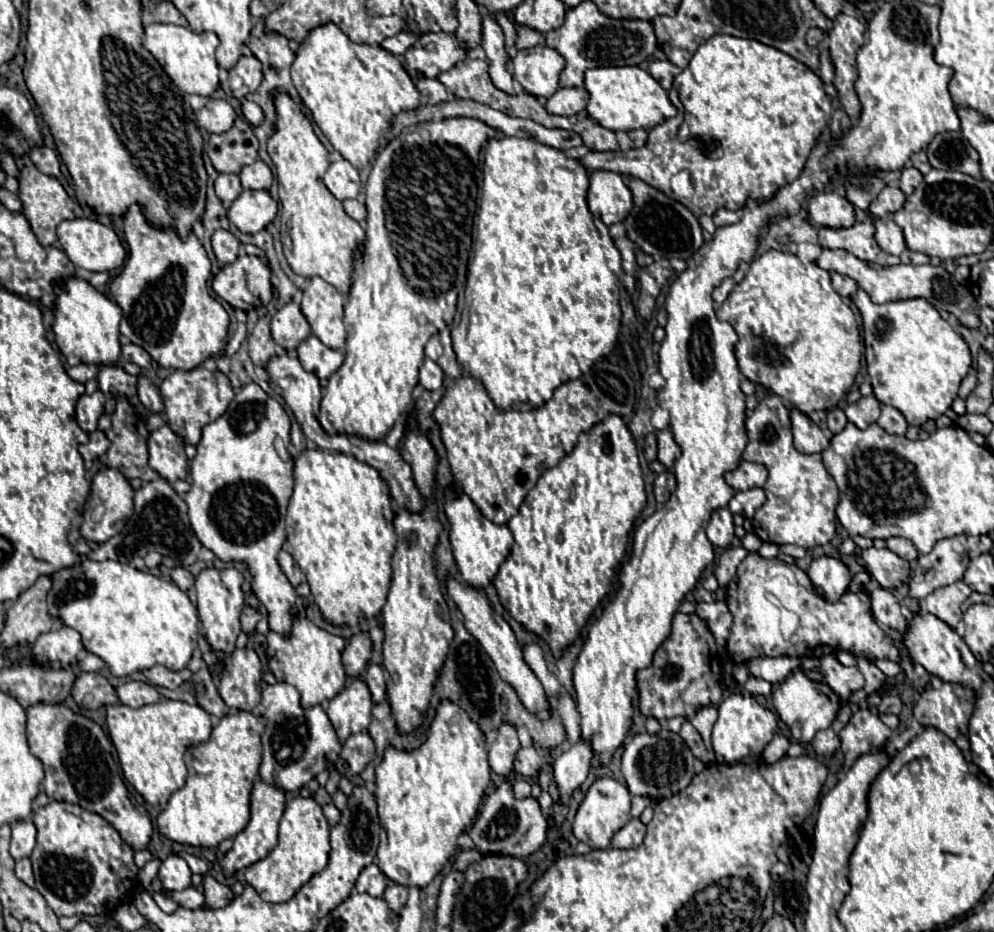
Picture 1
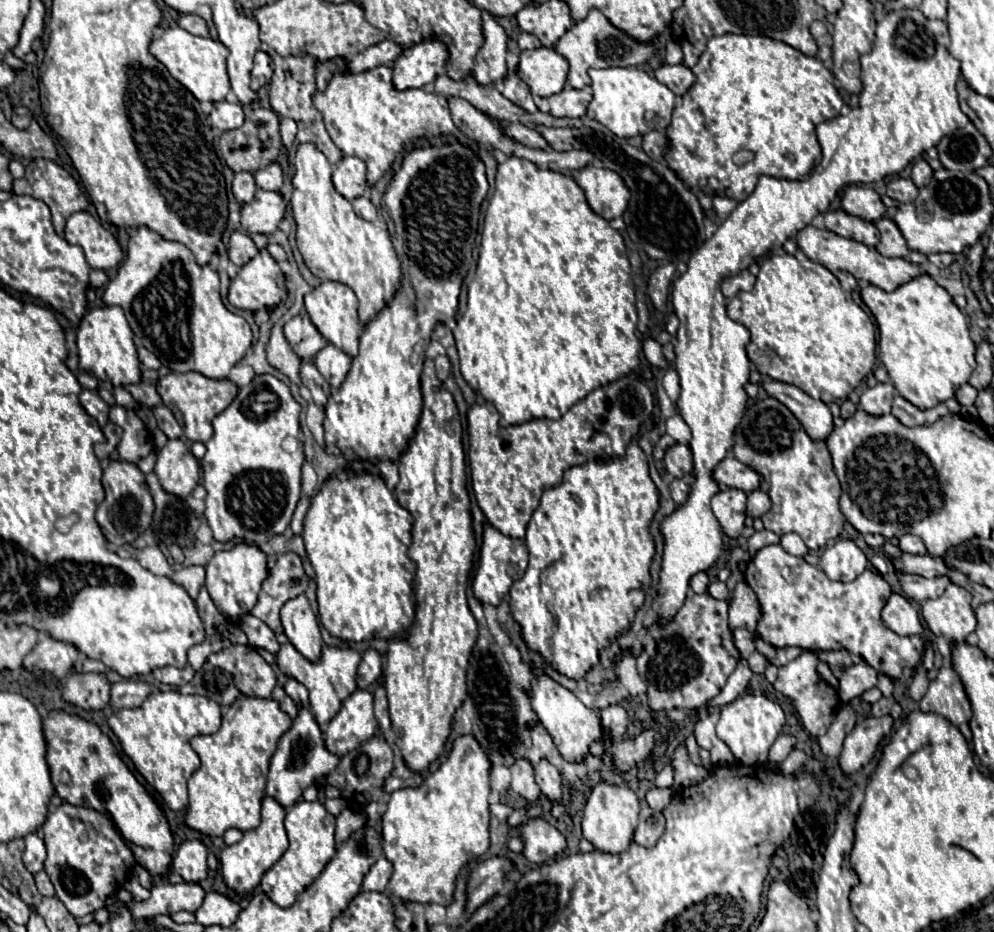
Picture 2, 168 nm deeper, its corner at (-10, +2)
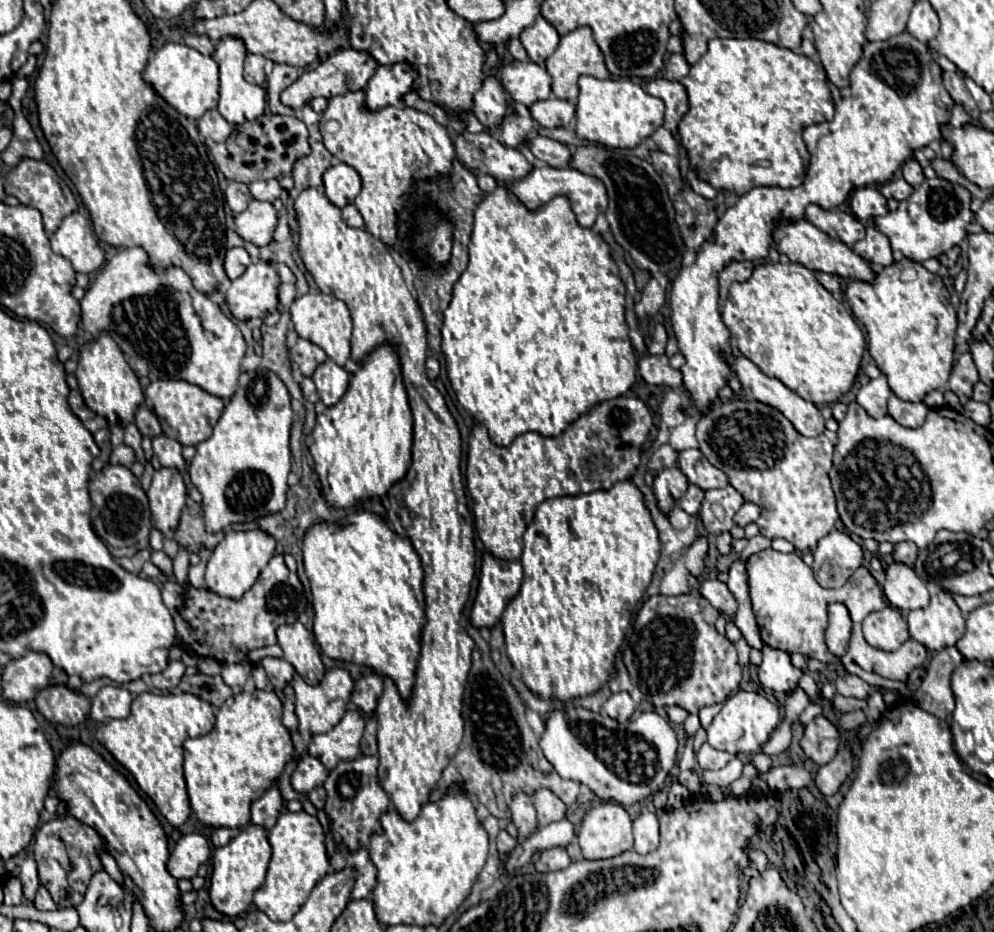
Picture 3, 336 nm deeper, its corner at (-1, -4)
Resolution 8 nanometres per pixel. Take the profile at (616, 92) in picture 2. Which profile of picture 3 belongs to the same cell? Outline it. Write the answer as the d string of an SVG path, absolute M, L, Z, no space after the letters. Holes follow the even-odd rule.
M579 76L579 104L575 126L579 138L587 138L611 148L635 148L663 124L663 112L663 100L647 94L639 84L633 84L631 80L599 80L591 76Z

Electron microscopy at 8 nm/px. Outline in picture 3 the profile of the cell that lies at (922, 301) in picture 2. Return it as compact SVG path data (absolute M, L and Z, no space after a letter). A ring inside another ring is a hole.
M903 258L883 268L871 284L851 282L845 290L845 299L855 318L865 324L869 354L887 376L897 398L921 402L927 394L941 390L949 382L955 356L957 314L937 274Z

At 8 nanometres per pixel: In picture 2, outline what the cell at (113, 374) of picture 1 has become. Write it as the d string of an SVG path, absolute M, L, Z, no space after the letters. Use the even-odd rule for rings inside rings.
M146 382L130 384L130 386L126 386L126 390L134 396L136 402L140 402L146 408L154 408L154 406L162 404L162 400L160 400L160 396L152 384L146 384Z

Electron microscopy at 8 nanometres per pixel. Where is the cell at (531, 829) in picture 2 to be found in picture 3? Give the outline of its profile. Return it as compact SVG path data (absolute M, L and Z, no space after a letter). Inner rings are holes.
M551 848L551 850L543 850L535 862L537 872L553 872L553 870L561 870L567 868L571 864L571 858L567 856L565 848Z

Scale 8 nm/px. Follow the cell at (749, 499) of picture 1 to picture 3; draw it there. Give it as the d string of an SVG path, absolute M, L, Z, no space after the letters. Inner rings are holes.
M745 502L743 506L741 506L741 510L735 514L735 524L737 526L741 526L741 528L745 528L747 524L751 524L751 522L755 522L757 518L759 518L759 506L755 506L753 502Z

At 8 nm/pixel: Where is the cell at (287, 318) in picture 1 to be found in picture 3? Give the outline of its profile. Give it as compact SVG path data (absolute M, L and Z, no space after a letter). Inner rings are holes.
M297 338L289 356L299 366L303 376L311 376L315 372L315 368L327 358L327 354L319 346L315 346L313 342L303 340L303 338Z

